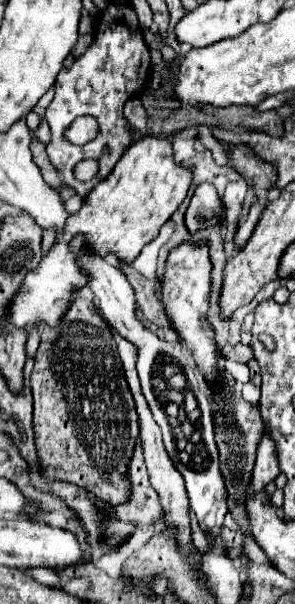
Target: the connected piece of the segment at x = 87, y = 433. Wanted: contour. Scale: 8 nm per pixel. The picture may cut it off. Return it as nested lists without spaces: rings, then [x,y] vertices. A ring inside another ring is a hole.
[[[89,287],[79,291],[73,307],[69,307],[65,319],[61,319],[57,327],[41,327],[41,345],[35,353],[31,389],[33,431],[41,473],[55,481],[79,485],[107,503],[127,503],[131,497],[131,481],[127,477],[127,471],[139,437],[139,421],[131,391],[123,375],[123,365],[113,333],[109,325],[101,319]]]

